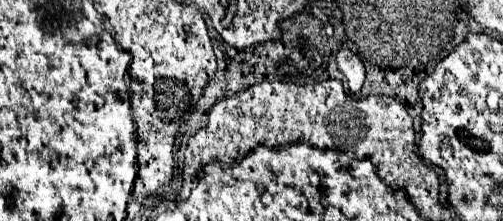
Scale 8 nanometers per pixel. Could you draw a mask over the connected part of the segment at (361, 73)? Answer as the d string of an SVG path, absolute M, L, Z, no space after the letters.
M341 49L337 53L337 67L347 77L349 91L357 93L363 87L363 81L365 81L365 67L363 67L361 59L353 51Z

